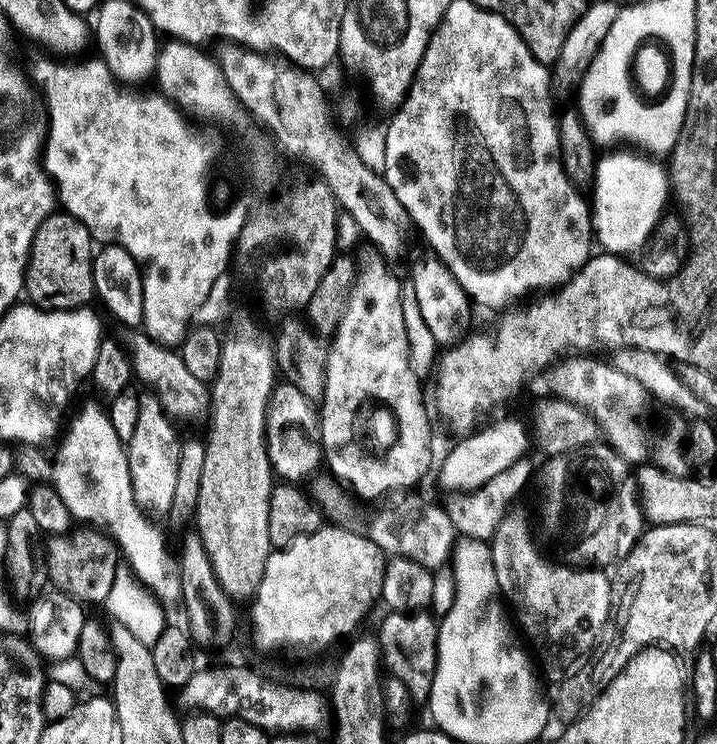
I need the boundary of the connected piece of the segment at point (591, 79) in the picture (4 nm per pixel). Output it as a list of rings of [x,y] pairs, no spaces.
[[[642,2],[633,3],[631,8],[624,6],[619,9],[617,18],[614,20],[614,26],[610,26],[594,62],[590,62],[584,80],[580,83],[578,89],[580,108],[578,107],[578,112],[583,119],[585,128],[588,129],[589,136],[597,145],[624,143],[620,145],[630,146],[626,144],[637,144],[638,147],[645,148],[645,150],[640,150],[660,158],[671,153],[672,147],[676,144],[676,139],[680,136],[680,127],[684,124],[684,111],[688,105],[688,91],[692,85],[692,63],[696,57],[696,20],[650,20],[652,14],[650,16],[646,16],[646,14],[648,12],[642,12]]]

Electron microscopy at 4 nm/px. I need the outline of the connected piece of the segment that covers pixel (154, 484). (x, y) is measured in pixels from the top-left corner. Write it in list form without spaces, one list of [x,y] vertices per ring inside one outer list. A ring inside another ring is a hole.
[[[156,395],[140,396],[138,426],[134,426],[134,434],[126,441],[126,451],[136,505],[142,513],[152,518],[167,517],[170,513],[170,502],[174,502],[174,486],[178,483],[178,460],[182,440],[181,437],[176,437],[172,425],[173,421],[164,411]]]

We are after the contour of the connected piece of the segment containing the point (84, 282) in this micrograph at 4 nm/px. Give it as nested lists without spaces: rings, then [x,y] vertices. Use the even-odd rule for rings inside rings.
[[[63,210],[53,211],[51,216],[45,217],[40,221],[37,226],[36,233],[32,238],[32,249],[28,251],[28,264],[24,267],[24,287],[26,289],[26,296],[31,303],[37,304],[39,308],[79,308],[89,303],[88,299],[94,296],[94,279],[93,279],[93,261],[94,261],[94,237],[91,232],[88,231],[88,227],[84,225],[78,218],[69,216],[67,212]]]

